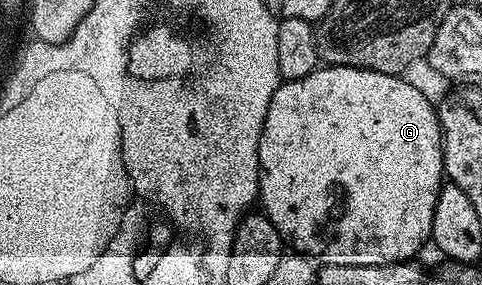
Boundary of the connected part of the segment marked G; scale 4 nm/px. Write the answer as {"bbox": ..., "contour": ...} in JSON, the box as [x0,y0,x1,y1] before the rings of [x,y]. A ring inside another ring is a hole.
{"bbox":[258,66,445,266],"contour":[[[320,66],[315,71],[305,74],[305,78],[297,78],[296,80],[283,80],[279,88],[273,94],[273,98],[269,102],[269,110],[265,114],[265,126],[261,130],[261,138],[259,139],[259,193],[258,199],[263,202],[262,211],[271,219],[273,226],[278,230],[280,236],[294,251],[302,252],[304,256],[314,256],[316,260],[323,264],[336,264],[337,266],[381,266],[382,264],[392,264],[393,262],[401,262],[402,260],[410,260],[418,257],[418,252],[422,250],[423,243],[426,245],[431,239],[431,223],[433,222],[433,210],[437,206],[437,198],[439,190],[445,183],[445,173],[443,171],[443,139],[441,138],[441,130],[439,129],[439,114],[434,103],[427,101],[427,96],[419,88],[414,88],[409,81],[403,80],[402,75],[390,76],[389,74],[381,74],[373,70],[365,70],[364,68],[346,68],[345,66]]]}

